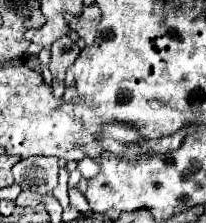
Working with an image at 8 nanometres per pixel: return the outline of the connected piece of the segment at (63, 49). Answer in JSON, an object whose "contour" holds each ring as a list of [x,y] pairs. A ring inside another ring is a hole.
{"contour":[[[63,36],[59,38],[53,48],[51,48],[51,64],[49,64],[49,70],[53,74],[53,86],[57,88],[63,86],[63,80],[65,80],[65,70],[77,60],[81,48],[75,44],[75,40],[71,40],[69,36]]]}

